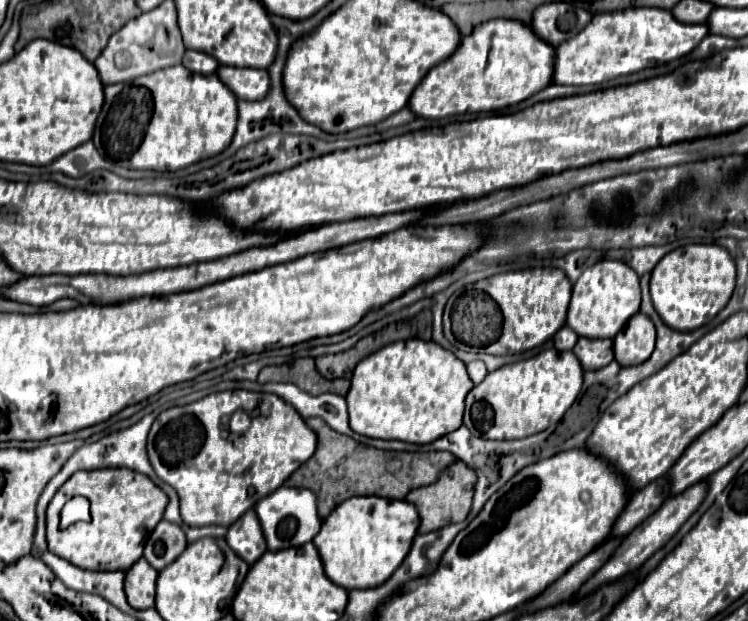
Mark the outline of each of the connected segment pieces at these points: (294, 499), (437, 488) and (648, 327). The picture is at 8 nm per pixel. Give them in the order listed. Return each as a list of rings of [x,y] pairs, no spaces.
[[[282,486],[270,496],[258,500],[254,510],[258,512],[258,518],[262,520],[262,530],[266,532],[268,550],[282,550],[282,548],[302,546],[306,542],[312,542],[318,530],[322,528],[322,520],[318,516],[318,498],[308,488]]]
[[[454,462],[450,468],[446,468],[442,472],[442,476],[438,478],[436,484],[428,484],[428,486],[420,486],[420,488],[412,490],[406,496],[406,500],[418,508],[418,514],[420,514],[420,530],[418,532],[426,534],[426,532],[440,530],[454,522],[464,522],[472,508],[476,480],[478,480],[478,476],[470,466],[466,466],[464,462]]]
[[[638,312],[638,316],[630,318],[630,324],[614,338],[614,354],[616,362],[622,366],[636,366],[650,358],[656,342],[654,322]]]

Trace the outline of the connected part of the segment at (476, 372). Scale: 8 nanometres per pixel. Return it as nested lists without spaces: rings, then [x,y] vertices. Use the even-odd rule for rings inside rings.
[[[474,360],[474,362],[470,362],[470,364],[468,364],[468,374],[470,374],[472,382],[474,382],[474,384],[478,384],[478,382],[488,374],[486,364],[484,364],[482,360]]]

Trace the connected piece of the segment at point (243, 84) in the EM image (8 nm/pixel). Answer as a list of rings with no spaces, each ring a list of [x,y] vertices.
[[[218,68],[218,78],[236,94],[240,100],[258,102],[270,92],[270,74],[262,68]]]

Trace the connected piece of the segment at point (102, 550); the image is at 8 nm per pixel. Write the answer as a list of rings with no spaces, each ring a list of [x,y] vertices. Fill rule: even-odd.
[[[130,468],[80,470],[56,492],[46,510],[48,548],[56,556],[70,560],[70,564],[84,570],[126,570],[142,558],[144,542],[162,520],[166,504],[168,496],[148,476]],[[74,496],[86,496],[90,500],[92,522],[80,522],[60,530],[60,512]]]

